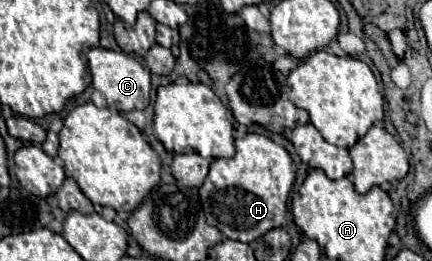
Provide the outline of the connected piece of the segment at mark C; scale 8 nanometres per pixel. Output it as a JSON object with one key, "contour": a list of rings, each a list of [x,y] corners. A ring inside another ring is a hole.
{"contour":[[[97,46],[87,52],[87,62],[89,62],[91,76],[93,76],[93,88],[105,94],[107,104],[111,108],[117,108],[119,112],[129,112],[135,108],[143,110],[149,104],[151,78],[149,78],[149,72],[133,56]]]}

